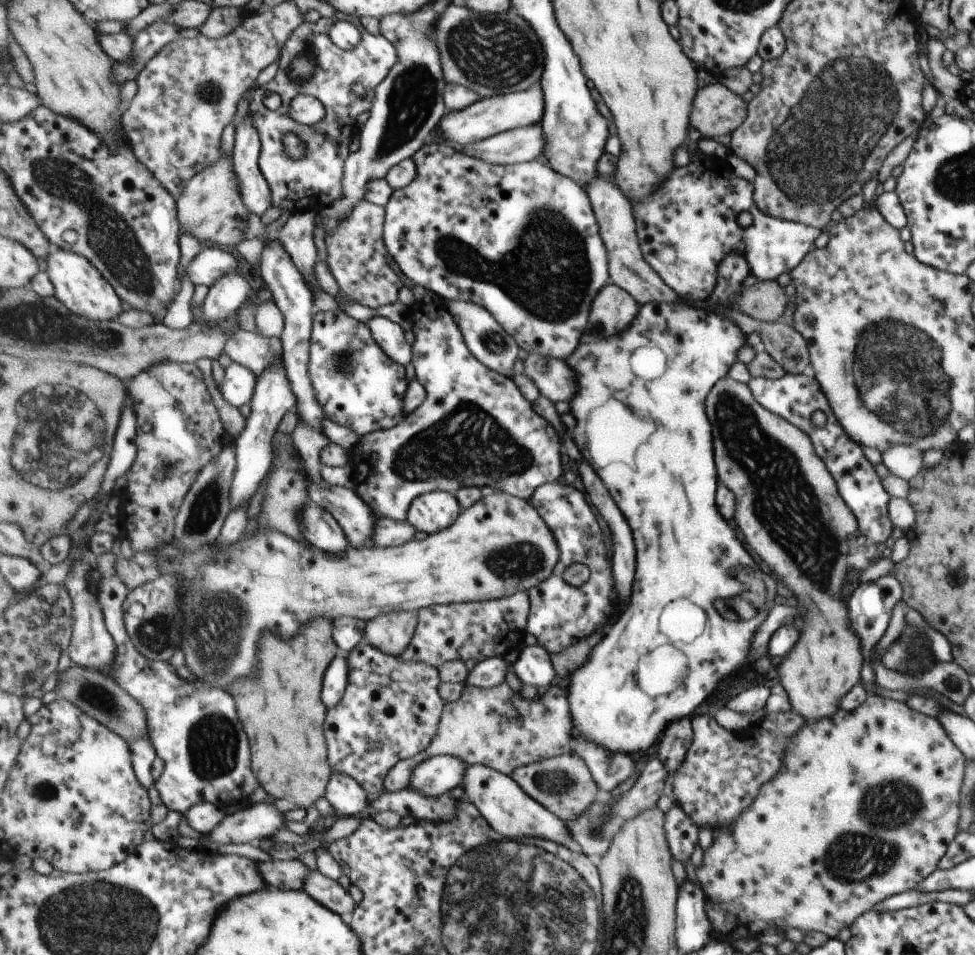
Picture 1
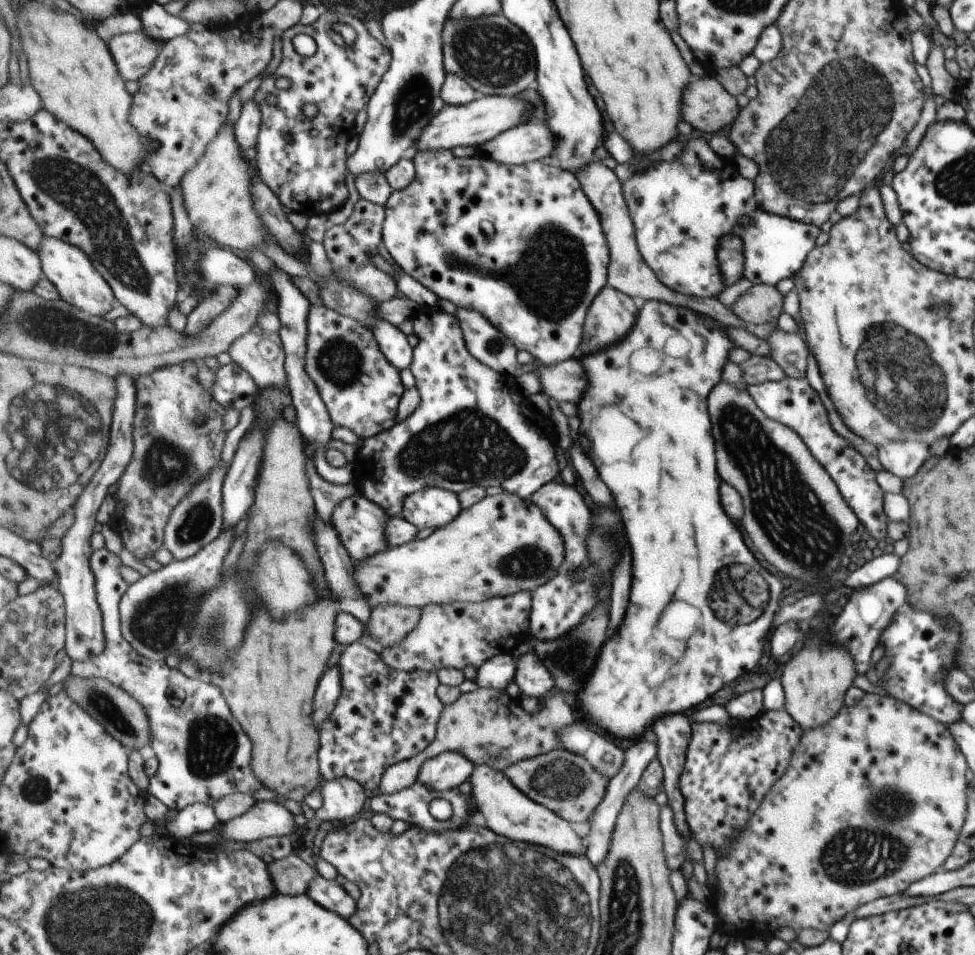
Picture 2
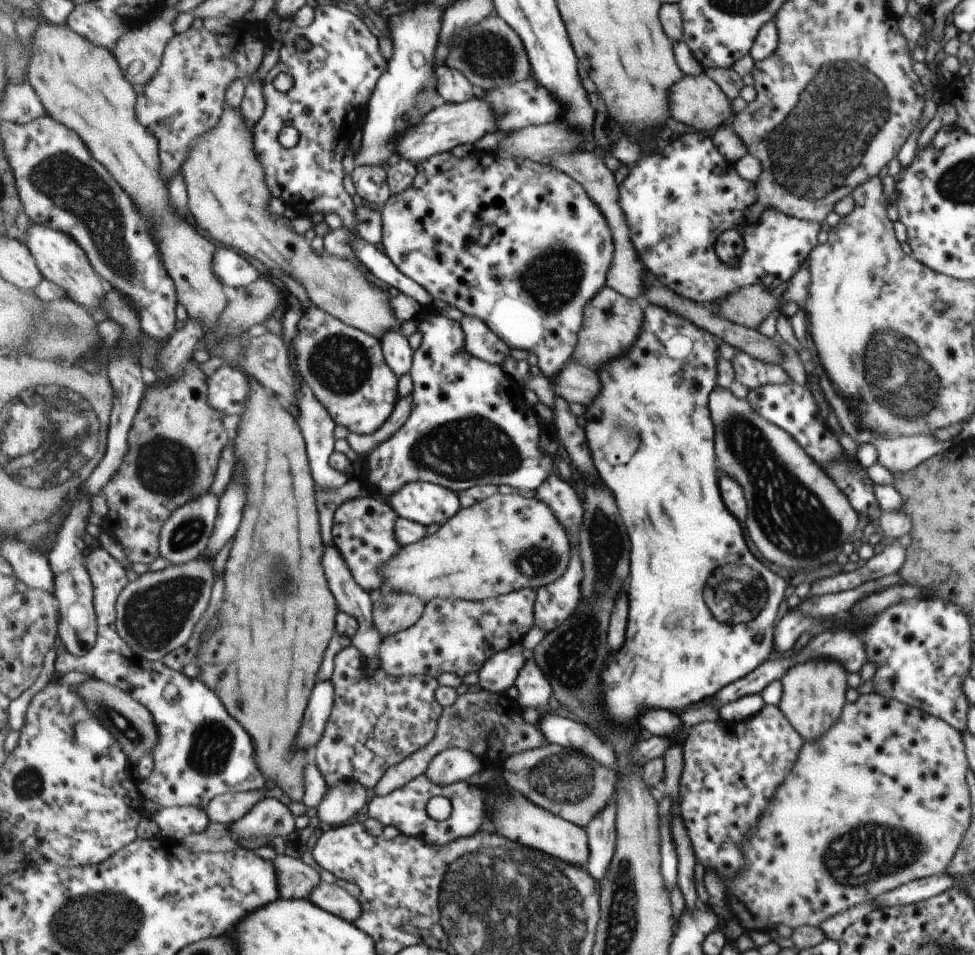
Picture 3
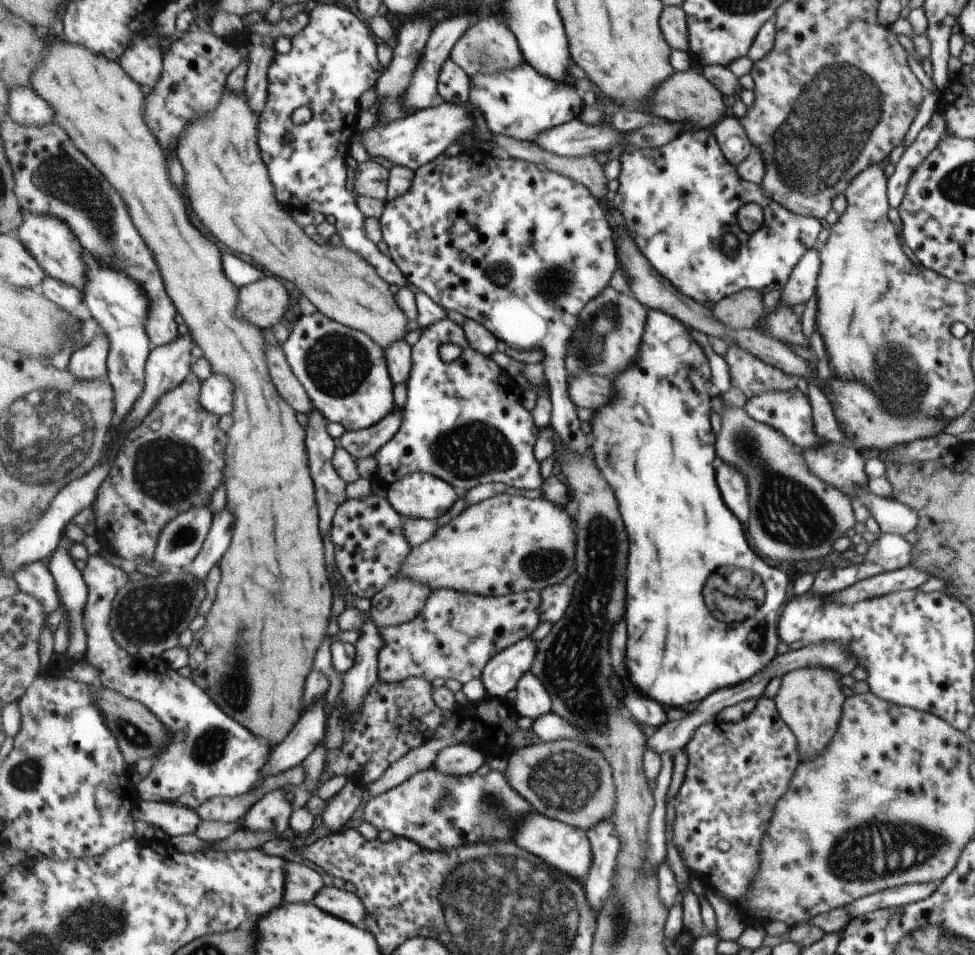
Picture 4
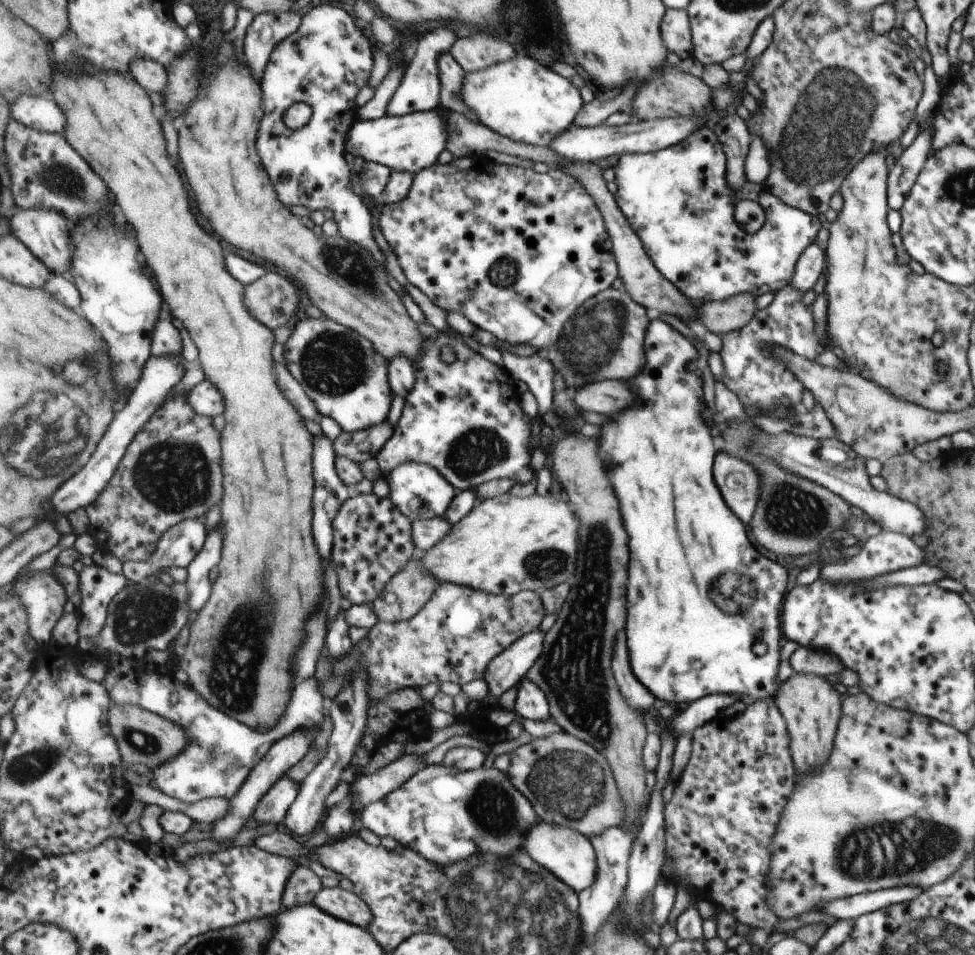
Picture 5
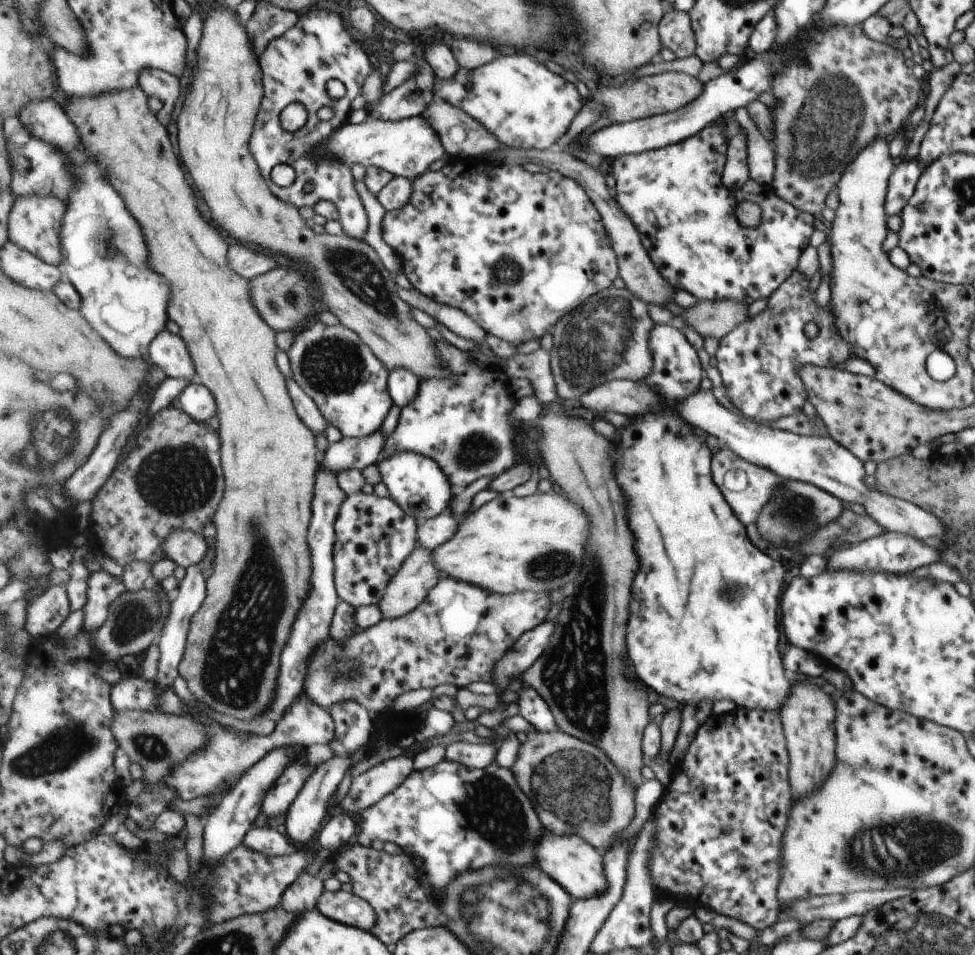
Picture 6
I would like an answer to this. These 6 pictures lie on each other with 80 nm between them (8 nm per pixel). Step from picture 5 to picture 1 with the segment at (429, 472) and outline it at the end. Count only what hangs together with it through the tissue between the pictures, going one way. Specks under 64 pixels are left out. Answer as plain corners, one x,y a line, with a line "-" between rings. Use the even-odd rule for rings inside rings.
447,491
425,493
413,501
408,522
427,535
439,533
457,522
463,507
455,494

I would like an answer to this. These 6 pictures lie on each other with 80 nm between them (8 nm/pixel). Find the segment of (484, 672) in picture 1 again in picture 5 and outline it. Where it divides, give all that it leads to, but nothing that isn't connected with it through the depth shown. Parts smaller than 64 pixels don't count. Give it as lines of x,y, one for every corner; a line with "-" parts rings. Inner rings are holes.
537,629
521,637
491,662
484,678
488,682
491,696
498,699
507,690
519,686
544,653
544,638
545,633

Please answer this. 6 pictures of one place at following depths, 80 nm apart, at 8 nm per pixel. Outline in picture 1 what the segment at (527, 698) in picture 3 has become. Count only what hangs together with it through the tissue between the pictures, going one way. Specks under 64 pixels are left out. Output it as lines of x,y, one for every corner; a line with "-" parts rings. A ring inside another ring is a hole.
539,644
521,648
512,668
523,684
545,691
549,689
549,684
555,680
557,673
550,652

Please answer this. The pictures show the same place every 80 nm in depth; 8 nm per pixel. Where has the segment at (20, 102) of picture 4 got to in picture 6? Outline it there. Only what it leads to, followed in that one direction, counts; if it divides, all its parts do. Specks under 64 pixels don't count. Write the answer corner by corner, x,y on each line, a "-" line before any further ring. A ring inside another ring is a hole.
55,98
27,103
18,117
31,134
68,154
72,162
69,169
78,178
78,185
65,199
68,212
61,231
64,252
61,269
81,295
81,312
89,318
89,324
117,350
117,354
123,358
149,360
153,340
167,326
171,288
163,276
147,266
149,252
139,222
131,216
117,190
113,190
113,186
105,180
103,168
83,152
75,124

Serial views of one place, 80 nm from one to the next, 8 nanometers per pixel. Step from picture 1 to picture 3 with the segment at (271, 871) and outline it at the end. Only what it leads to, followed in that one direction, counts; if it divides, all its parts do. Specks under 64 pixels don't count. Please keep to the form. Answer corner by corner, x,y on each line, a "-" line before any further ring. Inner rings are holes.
277,855
273,861
279,874
281,897
309,899
315,886
322,881
319,870
291,855

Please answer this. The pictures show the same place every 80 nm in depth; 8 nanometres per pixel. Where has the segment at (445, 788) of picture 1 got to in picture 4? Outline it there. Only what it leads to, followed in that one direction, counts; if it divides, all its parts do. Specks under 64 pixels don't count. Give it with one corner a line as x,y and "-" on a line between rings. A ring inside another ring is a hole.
472,744
450,745
438,753
433,768
446,775
463,777
477,772
488,758

